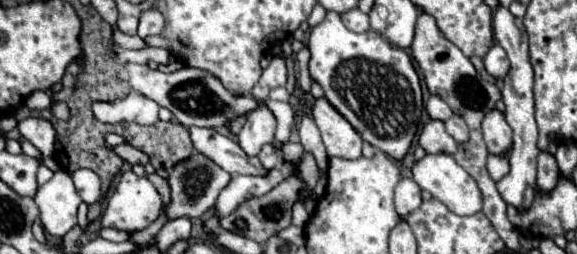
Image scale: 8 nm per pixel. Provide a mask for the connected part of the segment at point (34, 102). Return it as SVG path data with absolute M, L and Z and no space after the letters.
M36 91L24 103L30 111L42 111L42 109L48 109L52 105L52 95L44 93L44 91Z

